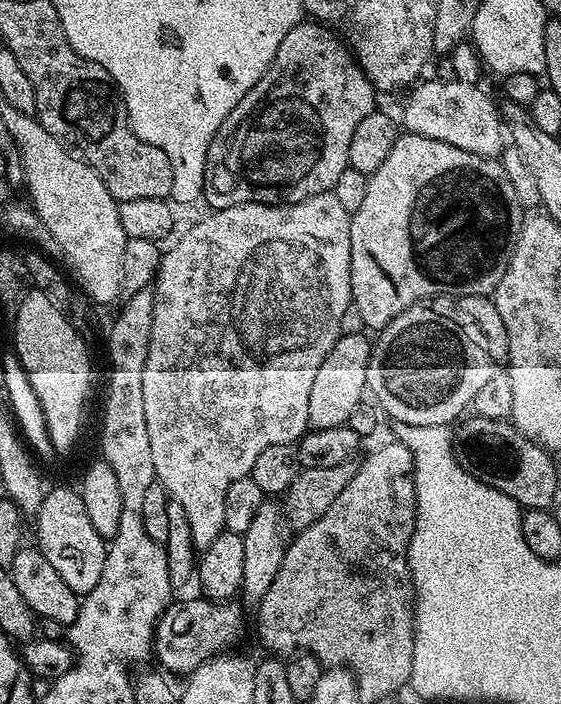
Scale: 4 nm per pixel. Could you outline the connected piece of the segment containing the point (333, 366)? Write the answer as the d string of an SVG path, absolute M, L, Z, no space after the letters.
M363 331L342 334L334 342L330 354L318 366L318 374L314 374L314 386L310 386L310 402L308 403L308 423L312 428L339 428L347 425L350 414L365 399L368 382L368 359L372 353L373 341L363 336Z

